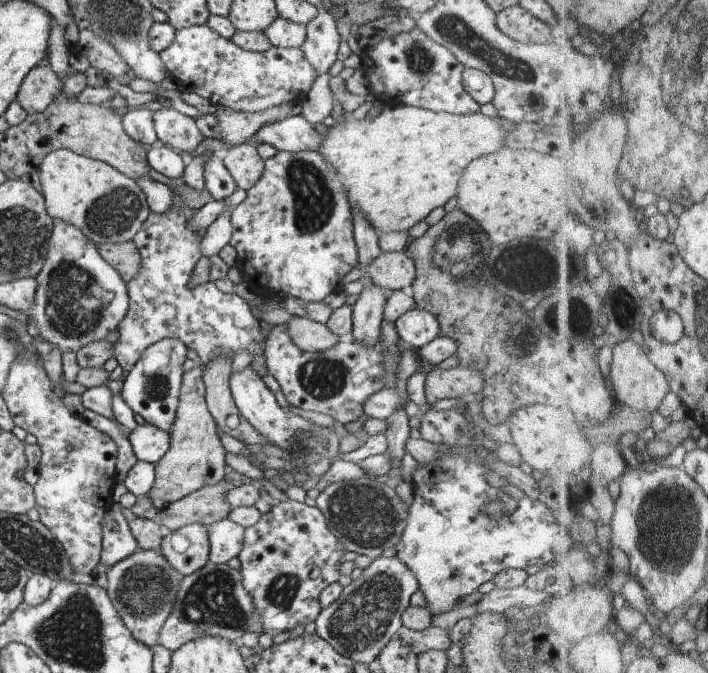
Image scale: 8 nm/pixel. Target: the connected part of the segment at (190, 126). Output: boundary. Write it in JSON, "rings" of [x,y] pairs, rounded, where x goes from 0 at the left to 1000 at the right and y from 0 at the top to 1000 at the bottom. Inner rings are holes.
{"rings":[[[226,160],[216,166],[218,192],[223,207],[233,215],[257,223],[263,232],[277,223],[288,208],[277,178],[260,172],[247,160]]]}

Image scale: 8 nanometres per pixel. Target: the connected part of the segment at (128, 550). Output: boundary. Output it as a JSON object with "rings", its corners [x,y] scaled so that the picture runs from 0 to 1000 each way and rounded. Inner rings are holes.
{"rings":[[[160,747],[150,761],[145,776],[144,826],[141,837],[158,842],[195,817],[184,782],[172,764],[168,747]]]}

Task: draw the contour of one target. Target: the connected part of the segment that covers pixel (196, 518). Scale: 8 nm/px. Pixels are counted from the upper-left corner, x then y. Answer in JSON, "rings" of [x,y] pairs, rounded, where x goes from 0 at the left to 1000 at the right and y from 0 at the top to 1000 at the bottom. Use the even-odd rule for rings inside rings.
{"rings":[[[316,709],[305,722],[291,722],[273,734],[223,756],[220,774],[232,790],[249,789],[264,780],[297,782],[322,771],[328,752],[322,731],[333,722]]]}

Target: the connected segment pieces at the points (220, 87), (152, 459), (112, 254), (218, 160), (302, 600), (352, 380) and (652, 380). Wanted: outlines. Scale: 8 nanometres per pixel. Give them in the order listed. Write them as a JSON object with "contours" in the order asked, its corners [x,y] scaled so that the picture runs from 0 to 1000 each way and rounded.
{"contours":[[[[292,37],[247,45],[246,62],[225,83],[254,135],[281,140],[308,162],[331,166],[369,166],[395,155],[428,150],[448,116],[446,104],[438,98],[425,71],[384,70],[373,79],[352,77],[314,56]]],[[[206,627],[181,640],[181,649],[195,685],[209,686],[218,692],[240,667],[242,649],[237,642]]],[[[188,358],[175,360],[175,363],[147,360],[138,366],[138,371],[147,388],[169,407],[169,413],[178,422],[186,418],[186,413],[194,413],[199,398],[199,379]]],[[[299,227],[294,232],[287,259],[291,272],[290,281],[302,294],[302,299],[314,299],[336,281],[316,247],[314,227]]],[[[404,743],[388,746],[377,764],[369,764],[367,773],[357,782],[346,785],[345,807],[336,829],[339,831],[339,853],[342,871],[353,886],[356,897],[367,912],[370,941],[384,947],[401,938],[411,938],[421,927],[445,924],[455,908],[451,895],[452,883],[466,868],[480,860],[480,841],[487,835],[490,817],[477,805],[477,799],[466,790],[460,770],[455,767],[446,752],[431,746]]],[[[404,480],[387,483],[374,510],[379,556],[395,572],[404,596],[418,606],[455,614],[489,632],[511,620],[514,597],[542,577],[545,535],[535,513],[477,508],[456,523],[429,523],[410,505]]],[[[884,505],[867,517],[867,538],[862,559],[867,565],[874,599],[887,600],[898,608],[931,611],[944,585],[951,582],[944,556],[922,538],[912,513],[904,513],[898,505]]]]}

